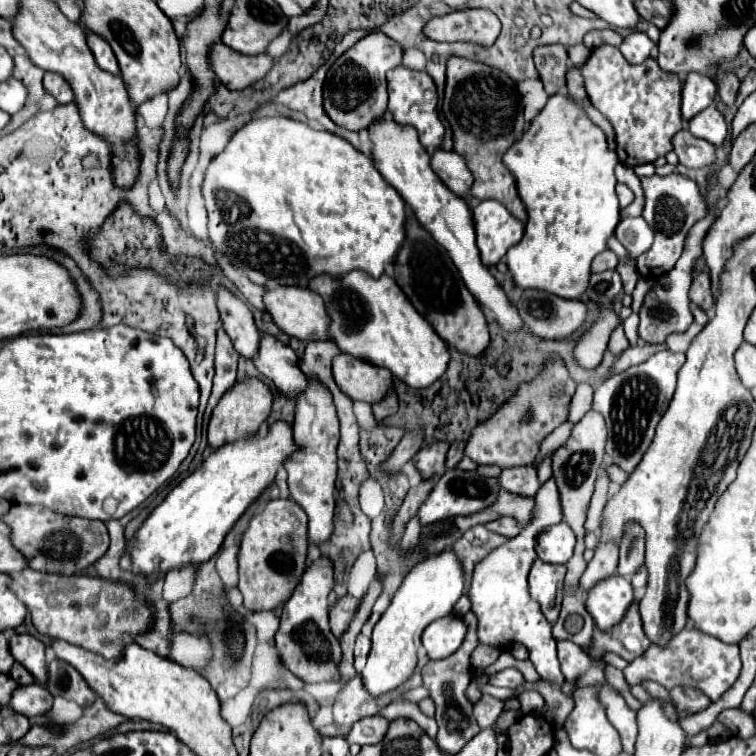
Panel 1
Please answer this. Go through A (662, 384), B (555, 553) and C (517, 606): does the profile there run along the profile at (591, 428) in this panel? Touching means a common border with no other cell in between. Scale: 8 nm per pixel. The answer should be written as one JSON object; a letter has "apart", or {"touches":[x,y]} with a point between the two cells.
{"A":{"touches":[606,428]},"B":{"touches":[572,532]},"C":{"touches":[558,496]}}

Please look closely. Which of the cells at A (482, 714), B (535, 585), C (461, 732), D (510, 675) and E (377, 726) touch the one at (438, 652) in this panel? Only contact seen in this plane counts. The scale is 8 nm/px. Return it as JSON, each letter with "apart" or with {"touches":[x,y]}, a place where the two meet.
{"A":"apart","B":"apart","C":{"touches":[459,646]},"D":"apart","E":"apart"}

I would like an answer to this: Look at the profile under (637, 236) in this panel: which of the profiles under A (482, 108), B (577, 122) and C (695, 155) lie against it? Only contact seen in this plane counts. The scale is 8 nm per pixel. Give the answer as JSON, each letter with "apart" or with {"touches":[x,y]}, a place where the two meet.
{"A":"apart","B":{"touches":[616,226]},"C":"apart"}

